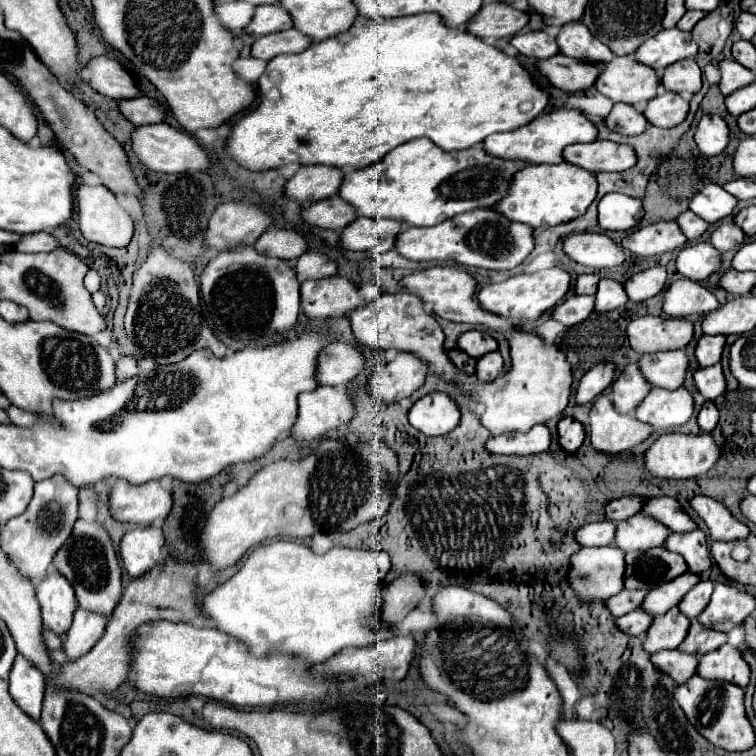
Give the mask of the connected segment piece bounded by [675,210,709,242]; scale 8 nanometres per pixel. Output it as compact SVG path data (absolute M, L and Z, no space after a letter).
M681 212L681 216L675 220L679 224L679 228L683 228L683 234L687 236L689 242L695 242L701 238L701 234L707 230L707 222L701 220L699 216L695 216L693 212Z

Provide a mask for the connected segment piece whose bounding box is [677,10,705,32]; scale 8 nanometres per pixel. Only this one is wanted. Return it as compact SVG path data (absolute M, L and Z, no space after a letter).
M691 10L691 12L685 12L685 16L677 22L677 28L679 30L683 30L683 32L689 32L701 18L705 16L705 12L701 12L701 10Z

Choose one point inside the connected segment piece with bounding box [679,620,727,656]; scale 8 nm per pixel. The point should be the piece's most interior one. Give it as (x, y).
(699, 640)

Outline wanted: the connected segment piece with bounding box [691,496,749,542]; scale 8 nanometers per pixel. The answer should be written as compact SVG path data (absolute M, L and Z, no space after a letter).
M709 496L691 498L691 508L709 528L711 540L731 542L731 540L743 540L749 536L749 528L741 524L737 518L733 518L731 512L721 502Z

